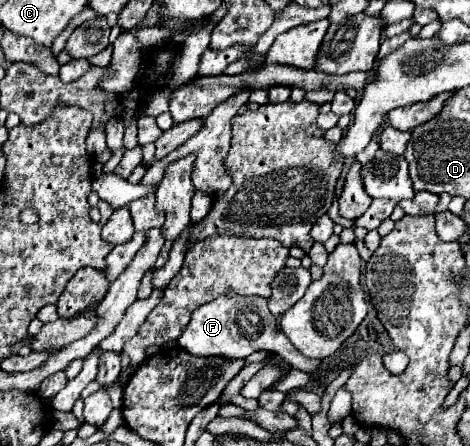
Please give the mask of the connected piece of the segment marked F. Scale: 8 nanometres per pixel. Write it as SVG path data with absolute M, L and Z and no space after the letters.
M224 294L216 300L200 306L192 312L190 322L182 330L182 336L178 338L178 344L194 354L194 356L224 356L224 358L246 358L258 350L268 350L270 354L282 356L292 368L298 368L302 372L316 372L320 366L318 360L300 356L292 342L282 334L276 332L276 318L268 310L268 300L262 296L240 296L240 294Z

